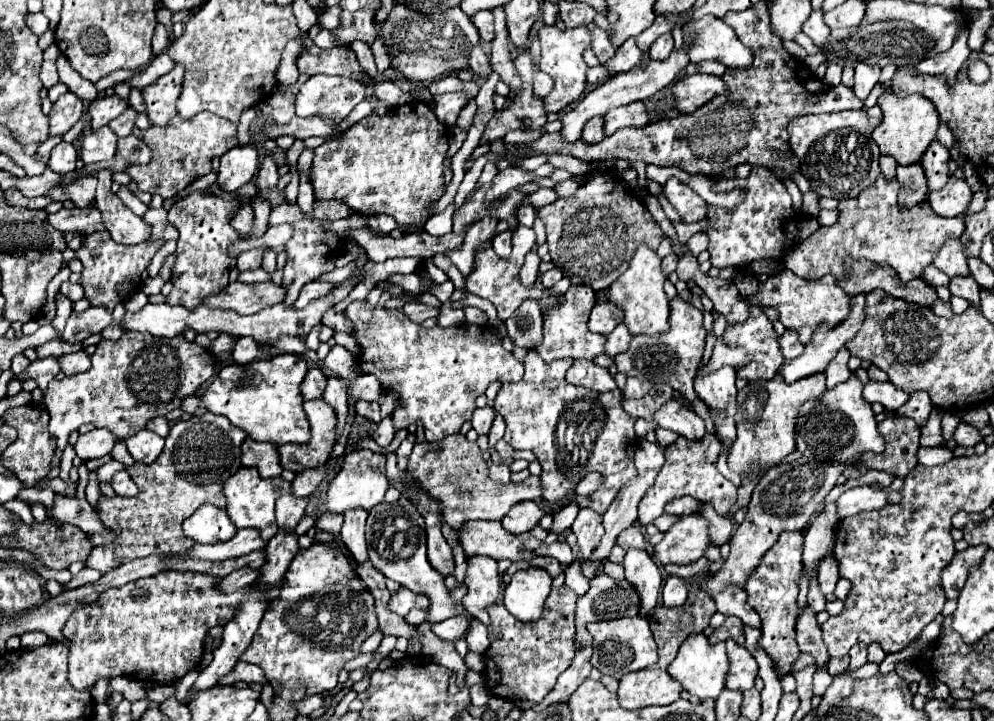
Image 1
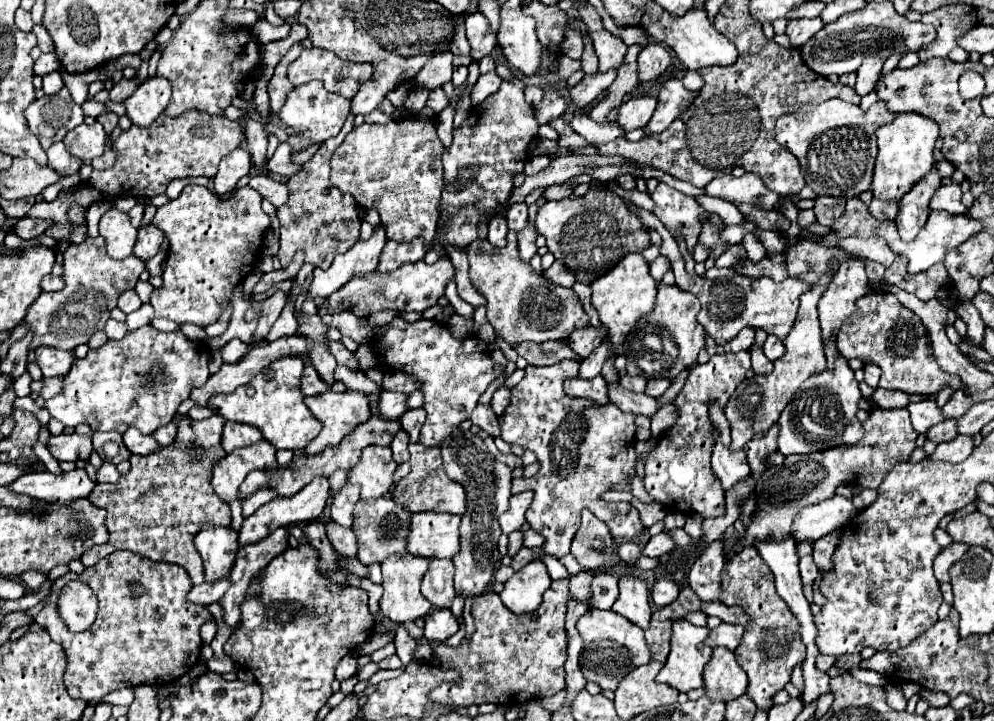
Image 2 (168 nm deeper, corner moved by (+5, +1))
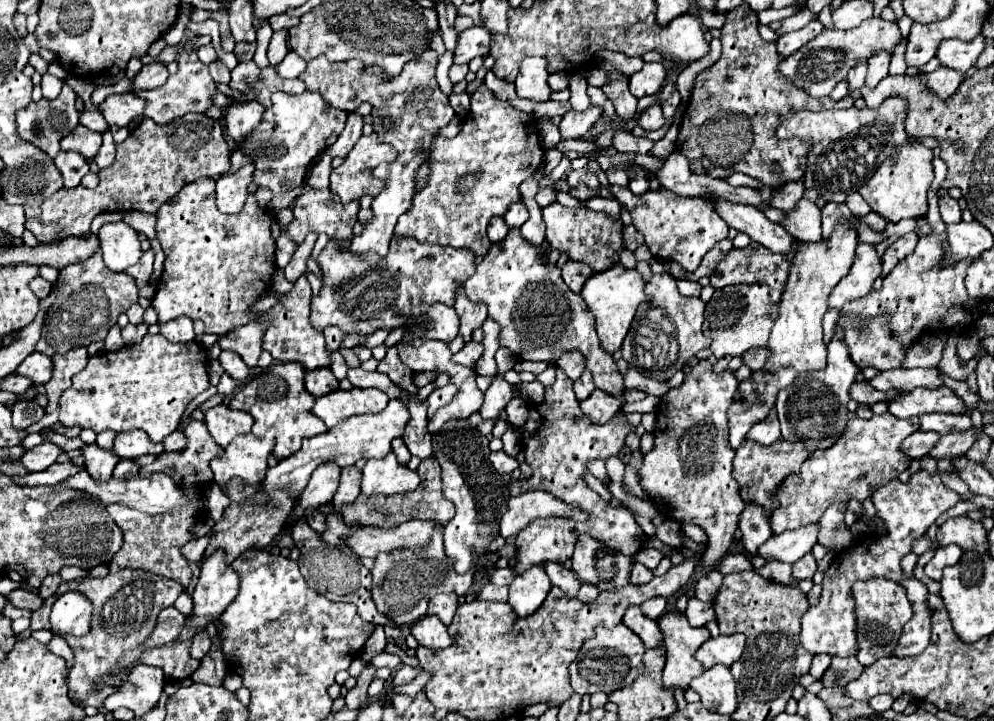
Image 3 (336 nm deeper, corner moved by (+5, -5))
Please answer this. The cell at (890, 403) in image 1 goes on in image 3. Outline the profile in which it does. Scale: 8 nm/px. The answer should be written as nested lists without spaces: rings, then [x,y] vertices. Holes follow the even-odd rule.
[[[938,387],[936,391],[914,389],[912,393],[892,401],[888,411],[900,419],[908,419],[924,413],[964,413],[964,401],[948,387]]]

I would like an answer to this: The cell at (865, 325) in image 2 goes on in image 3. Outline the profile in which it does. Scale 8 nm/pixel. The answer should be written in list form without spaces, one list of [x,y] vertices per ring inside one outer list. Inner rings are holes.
[[[854,315],[840,317],[838,325],[846,329],[846,343],[848,343],[850,351],[852,351],[852,361],[858,367],[876,367],[876,369],[884,371],[884,369],[896,369],[896,367],[902,365],[902,361],[906,357],[906,349],[900,343],[896,343],[896,339],[890,335],[888,325],[886,325],[886,319],[888,317],[884,317],[884,315],[882,317],[876,317],[876,319],[870,319],[866,323],[866,329],[858,331],[856,329],[856,323],[854,323]]]

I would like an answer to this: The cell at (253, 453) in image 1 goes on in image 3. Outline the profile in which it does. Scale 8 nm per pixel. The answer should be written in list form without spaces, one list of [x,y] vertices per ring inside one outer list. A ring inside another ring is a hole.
[[[222,403],[222,405],[216,405],[206,411],[204,423],[206,423],[210,435],[214,437],[214,441],[220,447],[226,447],[234,439],[234,435],[250,433],[254,419],[246,411],[236,411]]]

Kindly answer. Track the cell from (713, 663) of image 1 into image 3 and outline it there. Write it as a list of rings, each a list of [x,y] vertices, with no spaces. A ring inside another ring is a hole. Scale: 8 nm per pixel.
[[[678,609],[664,613],[658,627],[666,645],[664,687],[688,689],[688,683],[704,671],[704,667],[694,659],[694,653],[710,633],[706,627],[690,627],[686,615]]]

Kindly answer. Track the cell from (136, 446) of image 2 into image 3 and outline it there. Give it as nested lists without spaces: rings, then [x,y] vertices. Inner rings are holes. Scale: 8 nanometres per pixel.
[[[132,429],[132,431],[126,431],[126,433],[116,433],[114,451],[122,459],[136,459],[136,457],[146,455],[146,453],[160,455],[164,451],[164,445],[152,443],[148,439],[148,435],[144,435],[144,431]]]

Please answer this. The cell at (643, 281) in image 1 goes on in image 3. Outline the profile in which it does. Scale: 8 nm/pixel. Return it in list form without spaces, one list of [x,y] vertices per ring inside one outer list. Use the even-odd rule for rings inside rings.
[[[612,265],[608,267],[608,271],[592,273],[590,279],[584,283],[580,295],[596,317],[596,331],[598,331],[600,347],[604,347],[604,351],[608,353],[618,351],[630,329],[630,323],[634,319],[638,305],[646,301],[644,279],[640,277],[640,273],[636,269],[624,269],[622,265]]]

